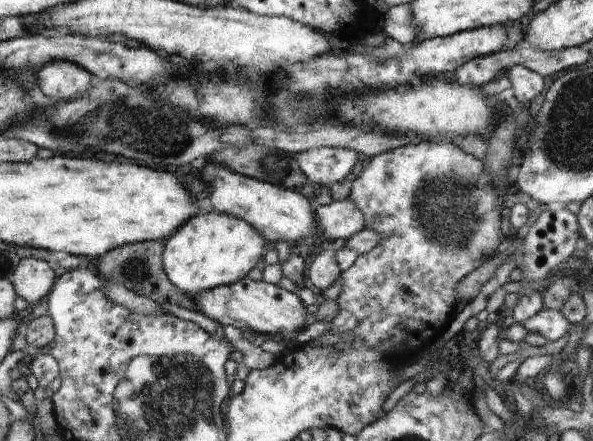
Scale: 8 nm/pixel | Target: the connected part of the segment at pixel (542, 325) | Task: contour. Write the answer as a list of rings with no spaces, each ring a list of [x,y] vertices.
[[[542,309],[534,316],[528,317],[521,324],[527,332],[534,332],[544,336],[548,341],[562,338],[570,329],[570,323],[564,318],[561,311]]]

